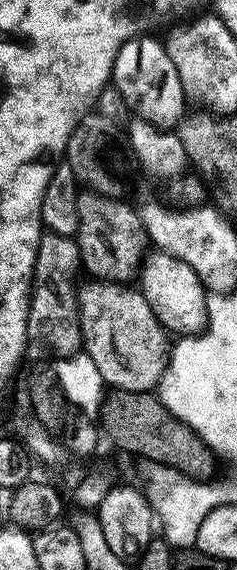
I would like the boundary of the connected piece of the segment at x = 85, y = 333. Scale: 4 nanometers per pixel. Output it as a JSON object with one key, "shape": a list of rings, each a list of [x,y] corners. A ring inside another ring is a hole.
{"shape":[[[90,280],[87,283],[87,286],[78,294],[78,302],[82,305],[80,321],[84,353],[90,357],[92,364],[96,364],[103,383],[107,387],[141,394],[153,391],[166,373],[170,363],[171,335],[162,327],[160,320],[152,312],[141,289],[129,288],[127,285],[117,282]]]}

